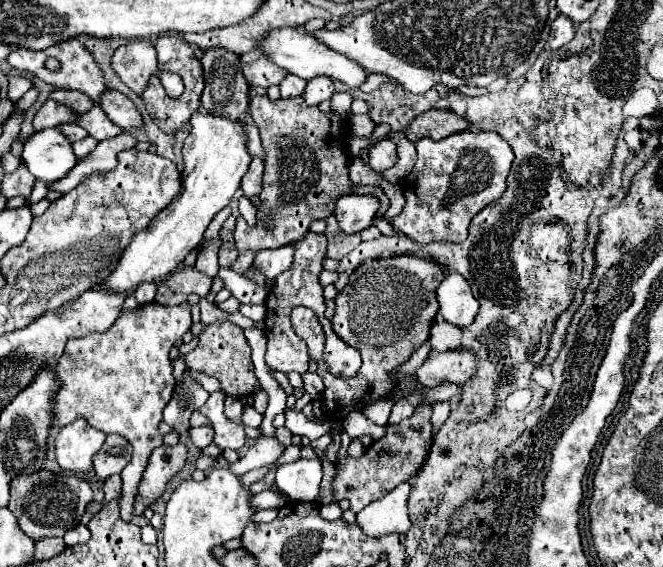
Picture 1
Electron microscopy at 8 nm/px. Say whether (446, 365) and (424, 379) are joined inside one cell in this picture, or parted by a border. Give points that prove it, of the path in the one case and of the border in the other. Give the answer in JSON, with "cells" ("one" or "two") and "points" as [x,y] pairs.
{"cells":"one","points":[[434,369]]}

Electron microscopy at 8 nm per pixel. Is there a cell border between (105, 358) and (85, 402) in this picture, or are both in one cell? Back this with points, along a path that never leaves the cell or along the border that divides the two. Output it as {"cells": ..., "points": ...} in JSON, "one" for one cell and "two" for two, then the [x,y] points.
{"cells":"one","points":[[87,377]]}

